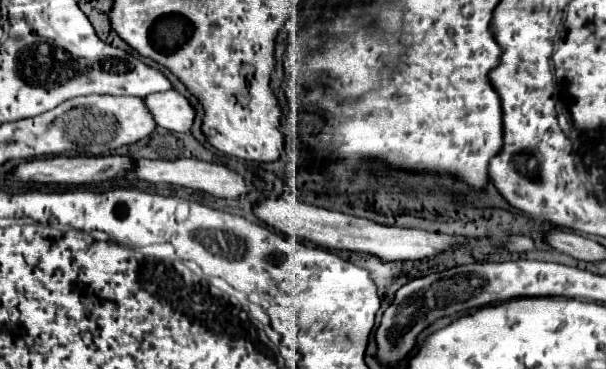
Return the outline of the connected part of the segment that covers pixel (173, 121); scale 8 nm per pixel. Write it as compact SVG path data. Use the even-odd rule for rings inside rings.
M177 90L151 94L145 98L145 104L155 114L155 122L173 132L189 132L197 118L197 110Z

